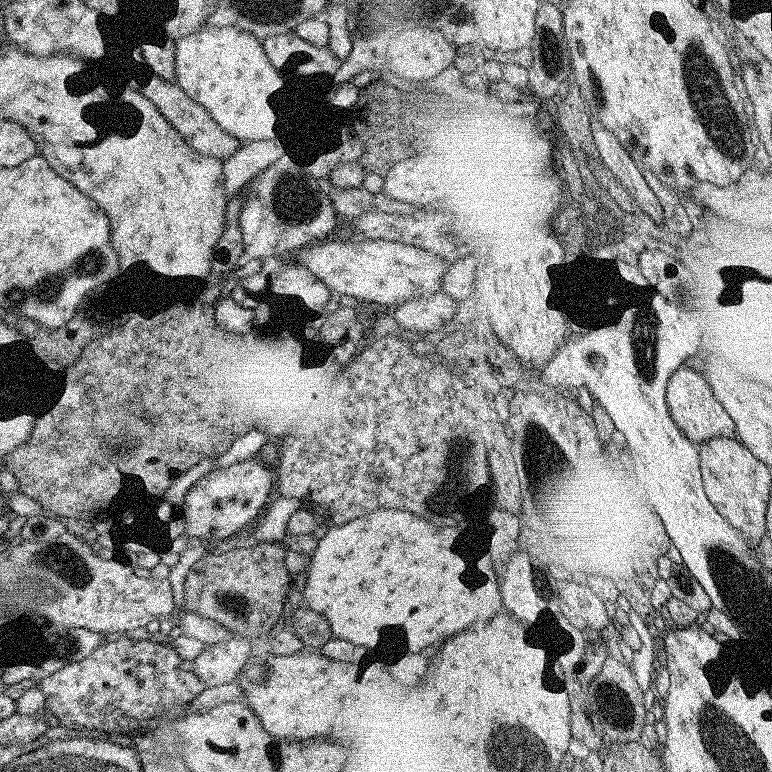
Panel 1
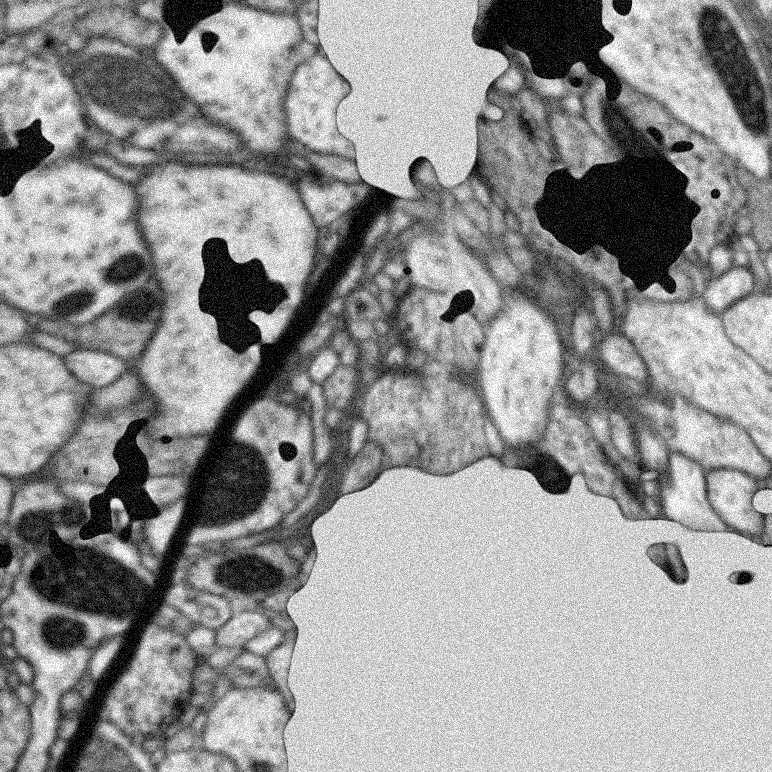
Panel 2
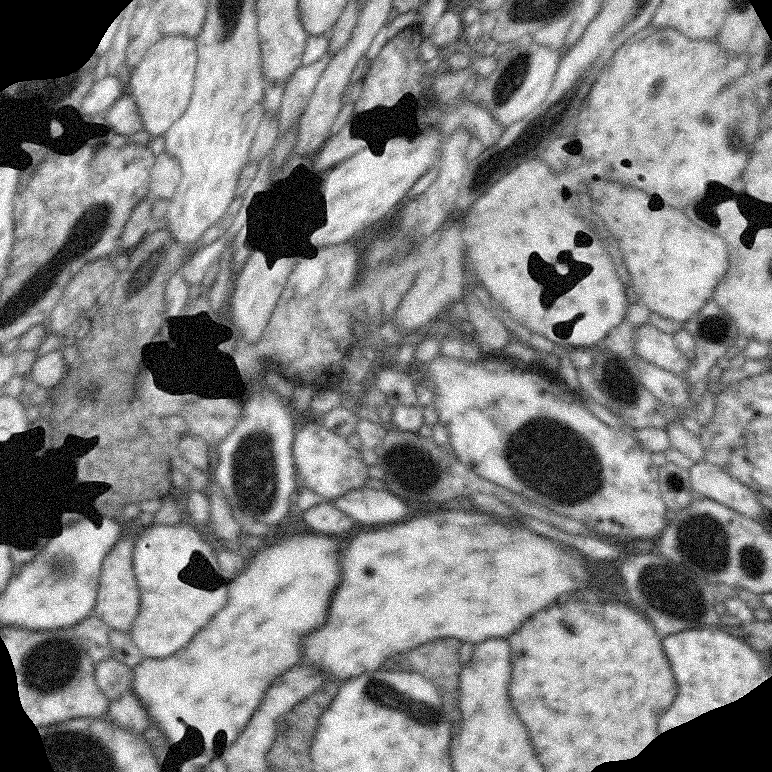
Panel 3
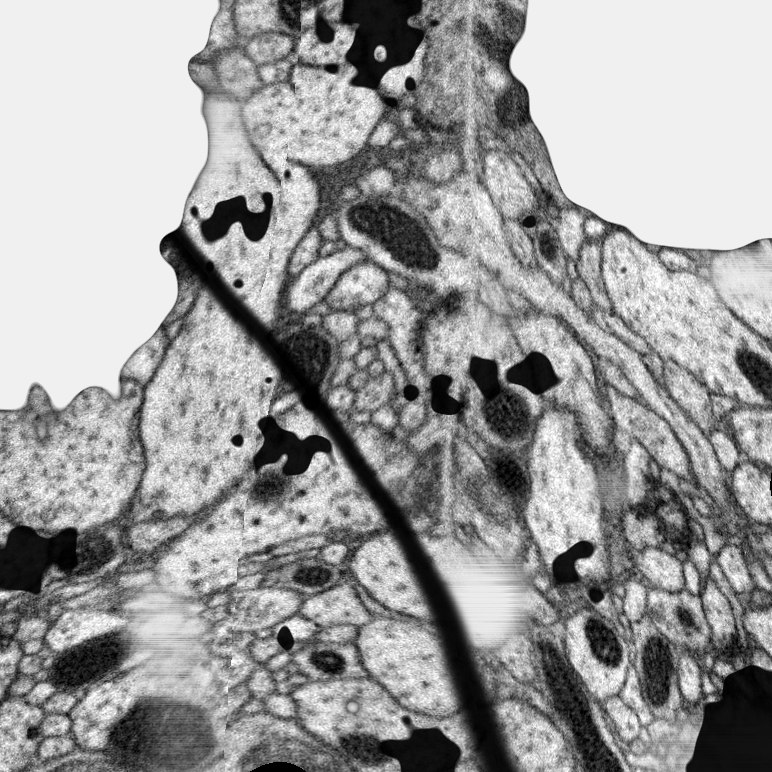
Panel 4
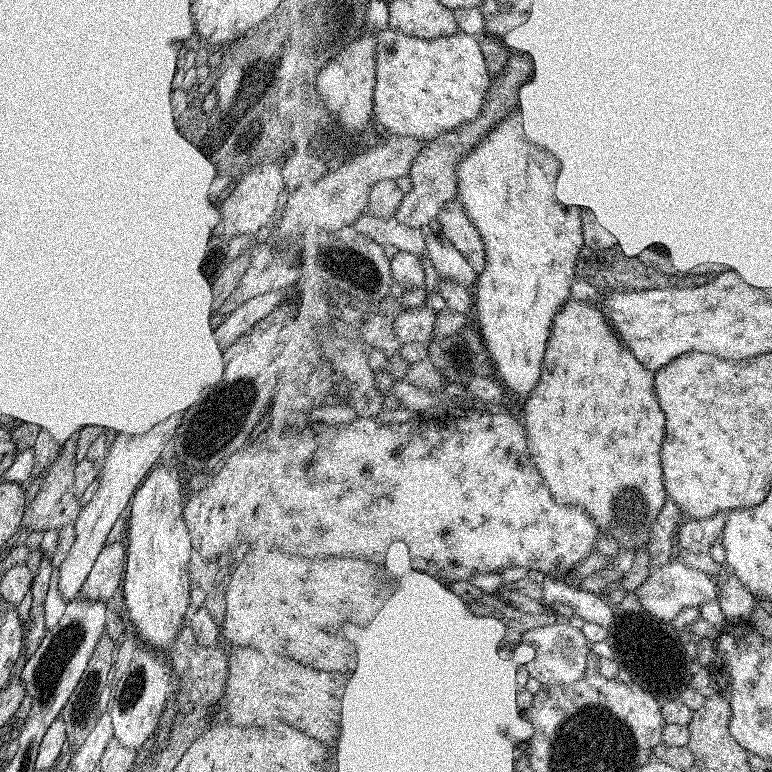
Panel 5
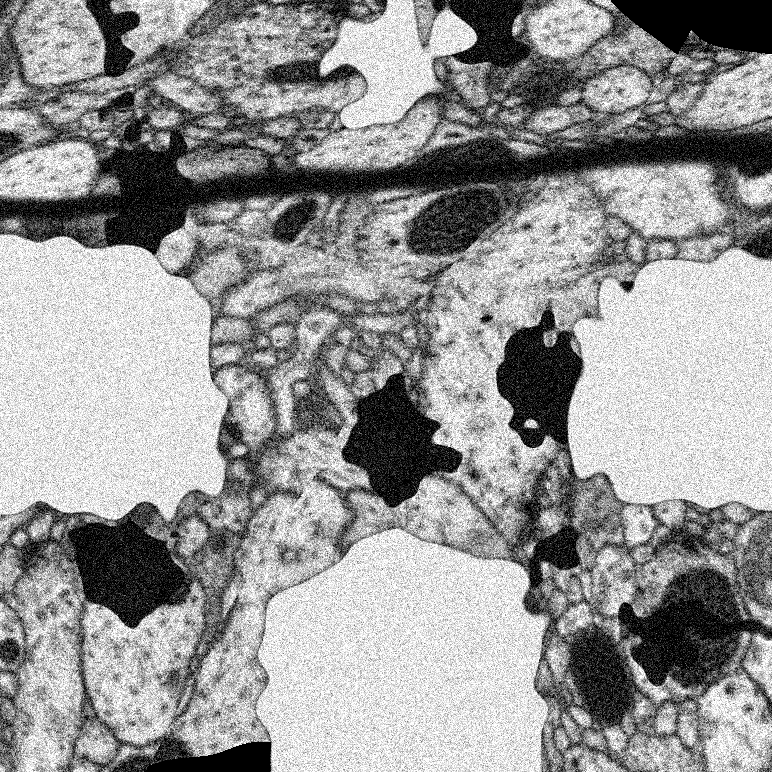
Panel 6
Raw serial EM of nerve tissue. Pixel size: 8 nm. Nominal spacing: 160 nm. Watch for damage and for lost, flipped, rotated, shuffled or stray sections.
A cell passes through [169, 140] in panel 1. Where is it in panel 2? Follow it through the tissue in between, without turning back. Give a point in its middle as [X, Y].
[247, 249]

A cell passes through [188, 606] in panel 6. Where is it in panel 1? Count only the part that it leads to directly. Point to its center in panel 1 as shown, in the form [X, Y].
[33, 243]

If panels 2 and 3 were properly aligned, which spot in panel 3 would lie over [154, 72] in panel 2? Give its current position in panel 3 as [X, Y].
[223, 766]

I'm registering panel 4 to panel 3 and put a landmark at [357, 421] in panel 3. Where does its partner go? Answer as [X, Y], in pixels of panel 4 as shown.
[353, 341]

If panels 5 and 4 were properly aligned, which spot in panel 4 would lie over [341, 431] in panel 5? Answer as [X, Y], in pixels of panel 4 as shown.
[393, 429]

